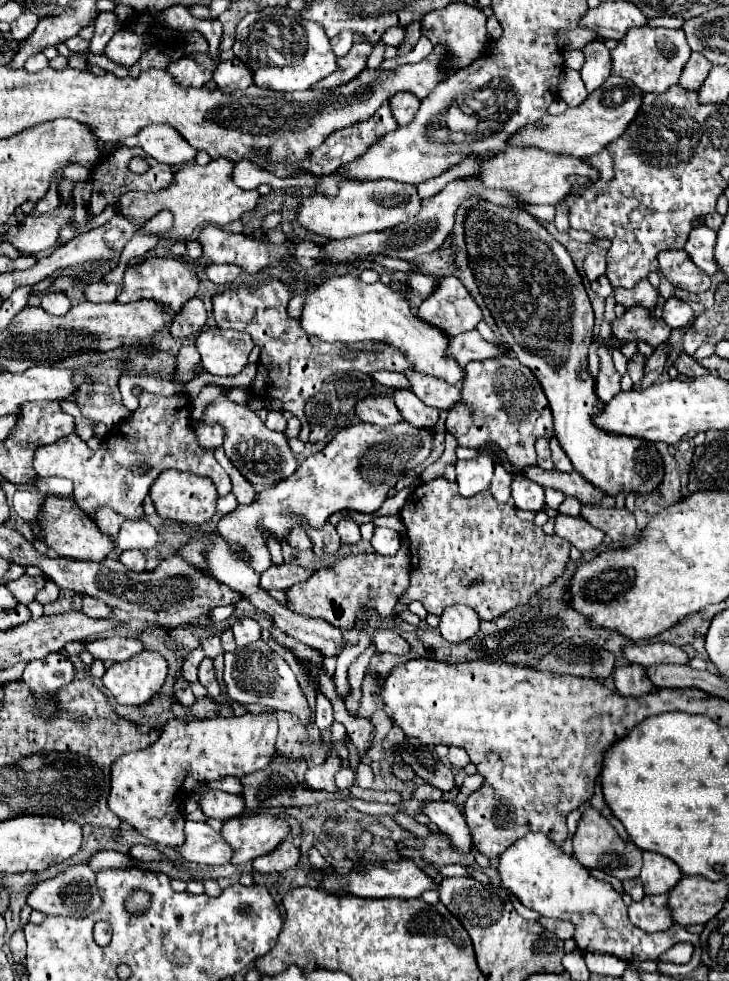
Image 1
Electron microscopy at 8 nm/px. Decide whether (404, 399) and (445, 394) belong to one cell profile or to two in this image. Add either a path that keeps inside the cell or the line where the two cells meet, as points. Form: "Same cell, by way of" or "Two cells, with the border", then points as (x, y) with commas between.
Two cells, with the border (410, 388), (412, 389), (412, 392), (419, 399), (421, 399), (421, 401), (425, 402), (425, 405), (430, 405), (435, 407), (435, 409), (440, 410)

